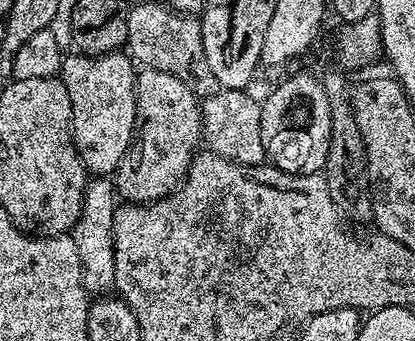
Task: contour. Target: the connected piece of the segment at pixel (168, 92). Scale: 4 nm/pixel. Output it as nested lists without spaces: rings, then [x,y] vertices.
[[[141,68],[136,74],[136,131],[132,145],[114,174],[115,192],[128,203],[161,201],[163,197],[176,192],[188,175],[192,158],[196,156],[201,144],[203,131],[200,101],[190,91],[190,87],[186,87],[182,79],[174,79],[174,75],[166,75],[166,71]]]

